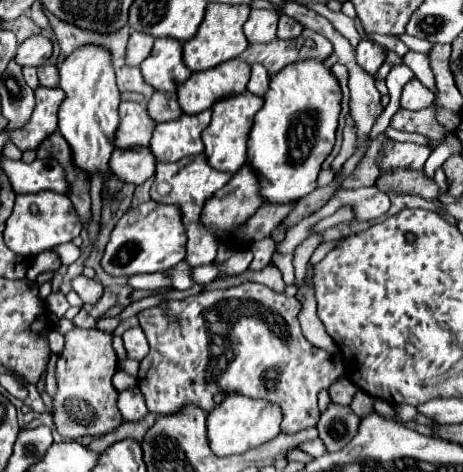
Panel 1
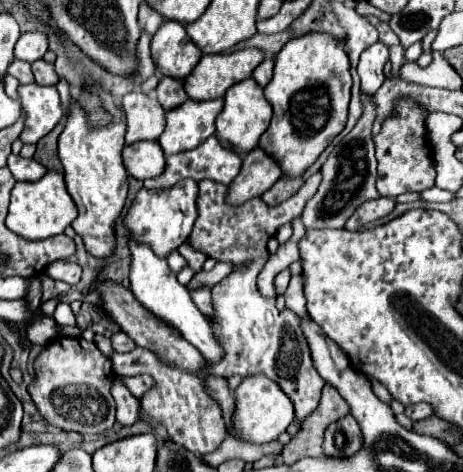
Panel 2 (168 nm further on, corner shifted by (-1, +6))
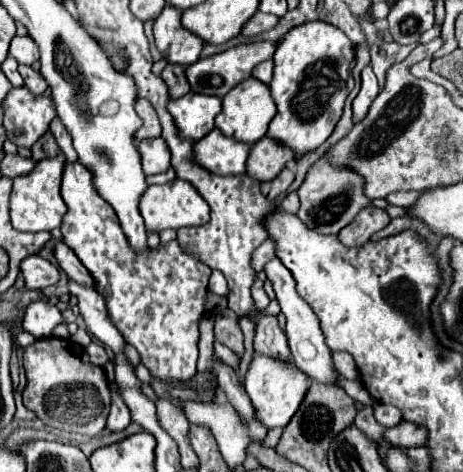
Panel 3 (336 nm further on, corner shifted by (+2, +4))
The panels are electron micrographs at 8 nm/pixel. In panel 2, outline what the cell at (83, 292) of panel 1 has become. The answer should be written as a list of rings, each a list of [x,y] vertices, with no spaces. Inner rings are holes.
[[[56,261],[50,267],[46,267],[46,275],[58,281],[64,281],[68,285],[78,285],[82,277],[82,267],[70,261]]]

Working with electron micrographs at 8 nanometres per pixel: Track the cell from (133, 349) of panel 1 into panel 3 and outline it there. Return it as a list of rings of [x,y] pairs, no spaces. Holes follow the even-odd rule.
[[[91,343],[89,347],[85,347],[85,351],[87,351],[87,355],[89,355],[89,361],[91,361],[93,365],[99,365],[99,367],[103,367],[103,365],[109,361],[109,357],[107,357],[105,349],[103,349],[99,343]]]

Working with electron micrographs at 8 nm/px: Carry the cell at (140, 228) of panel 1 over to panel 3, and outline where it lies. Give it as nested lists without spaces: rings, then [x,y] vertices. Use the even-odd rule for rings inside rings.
[[[175,179],[165,185],[151,185],[147,193],[139,201],[139,211],[145,219],[145,227],[149,231],[163,231],[163,229],[181,229],[181,227],[197,227],[209,221],[209,205],[199,195],[199,191],[181,179]]]

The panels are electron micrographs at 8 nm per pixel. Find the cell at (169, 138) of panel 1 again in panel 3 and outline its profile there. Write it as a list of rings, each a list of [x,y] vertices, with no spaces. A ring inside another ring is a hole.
[[[189,91],[187,95],[169,101],[167,109],[175,119],[179,135],[183,139],[199,141],[215,127],[213,119],[221,111],[221,99]]]

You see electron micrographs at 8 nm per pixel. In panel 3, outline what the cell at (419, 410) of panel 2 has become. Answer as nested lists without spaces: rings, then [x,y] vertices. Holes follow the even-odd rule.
[[[377,403],[377,405],[373,405],[373,415],[375,415],[377,423],[383,427],[393,427],[401,421],[401,411],[397,411],[397,407],[393,407],[393,405]]]

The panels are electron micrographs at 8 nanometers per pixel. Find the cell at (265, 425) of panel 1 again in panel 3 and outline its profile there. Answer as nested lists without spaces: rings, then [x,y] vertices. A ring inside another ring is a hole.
[[[261,355],[261,357],[255,357],[253,363],[249,365],[243,385],[257,409],[257,419],[267,429],[273,429],[273,427],[285,427],[289,419],[295,415],[295,411],[299,409],[307,393],[309,377],[301,369],[297,369],[297,365],[293,365],[291,361],[281,361],[275,357]]]

